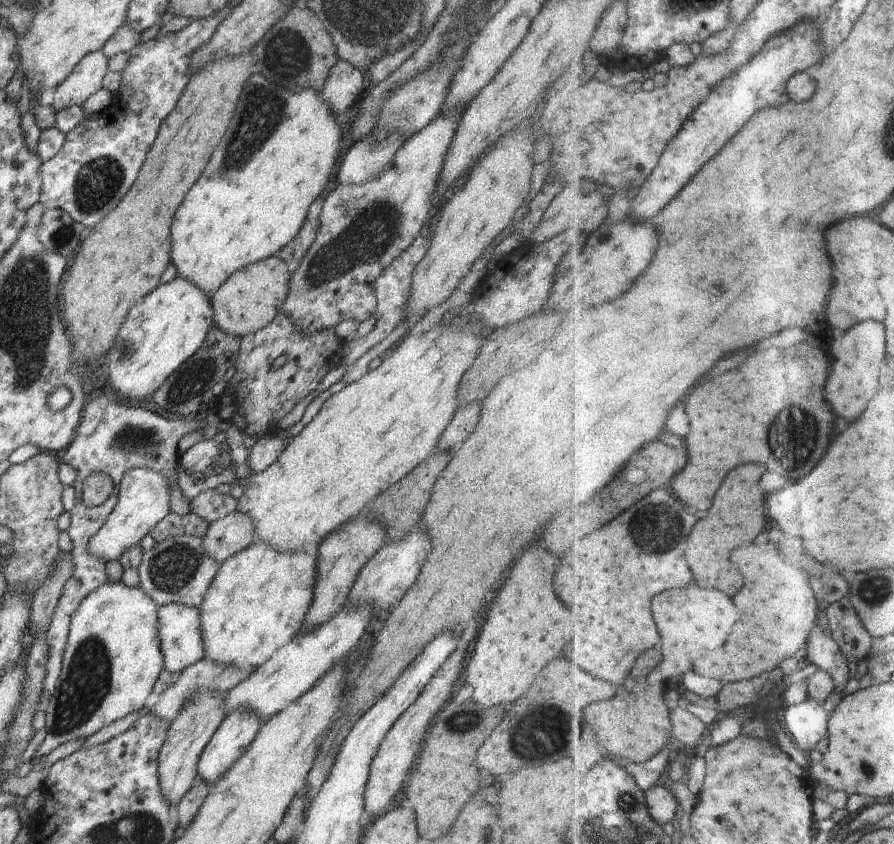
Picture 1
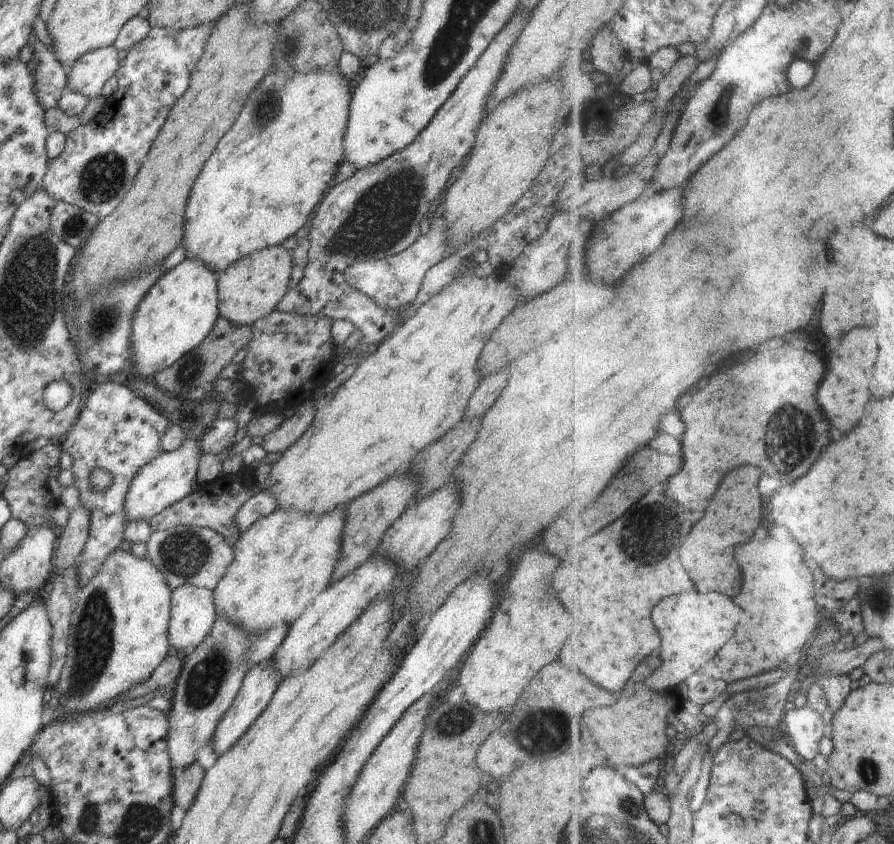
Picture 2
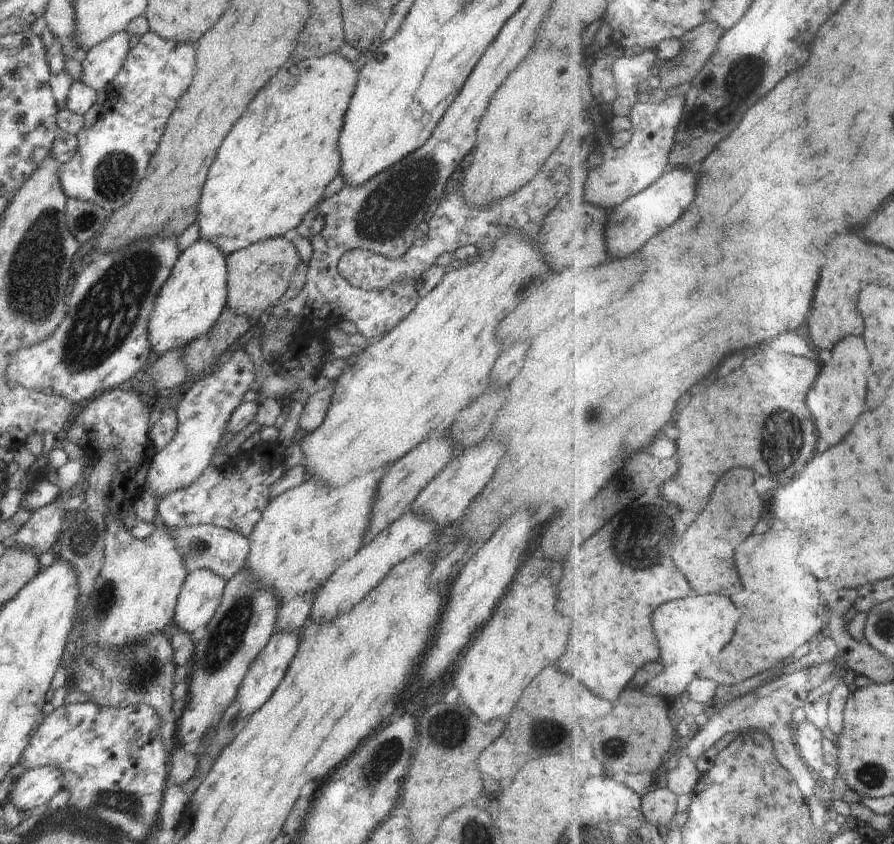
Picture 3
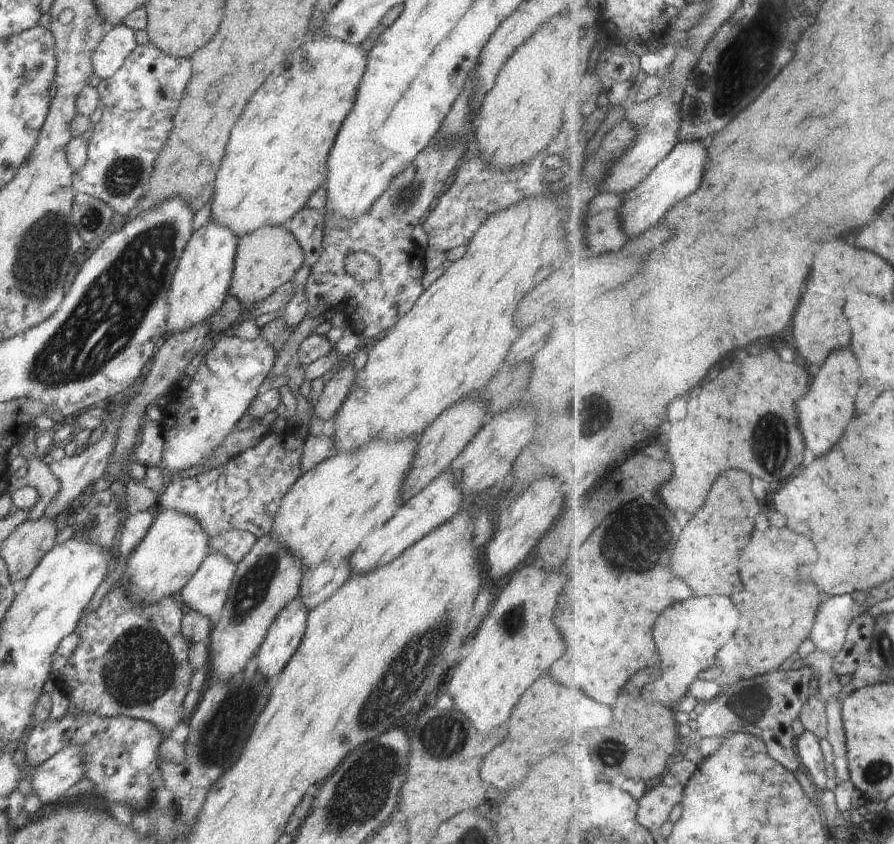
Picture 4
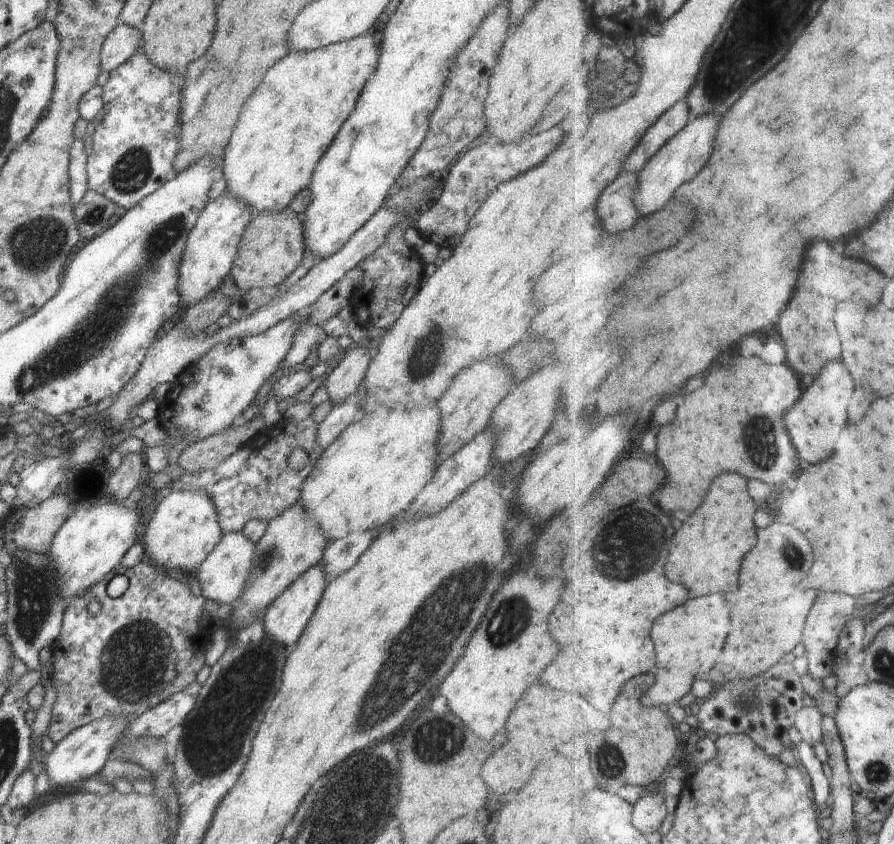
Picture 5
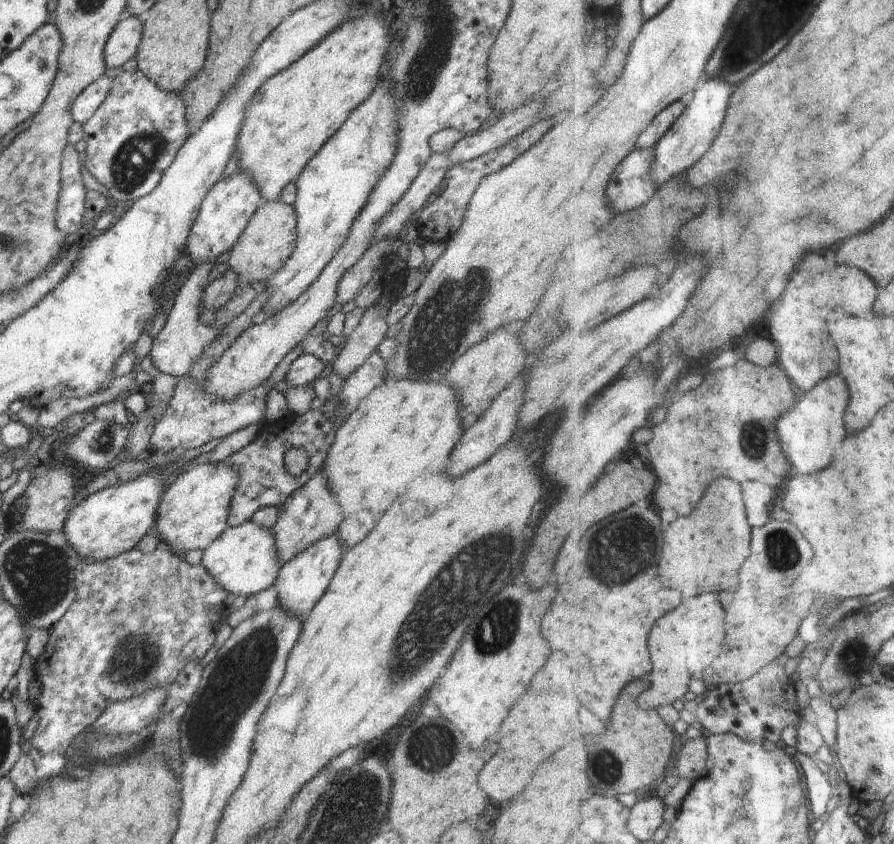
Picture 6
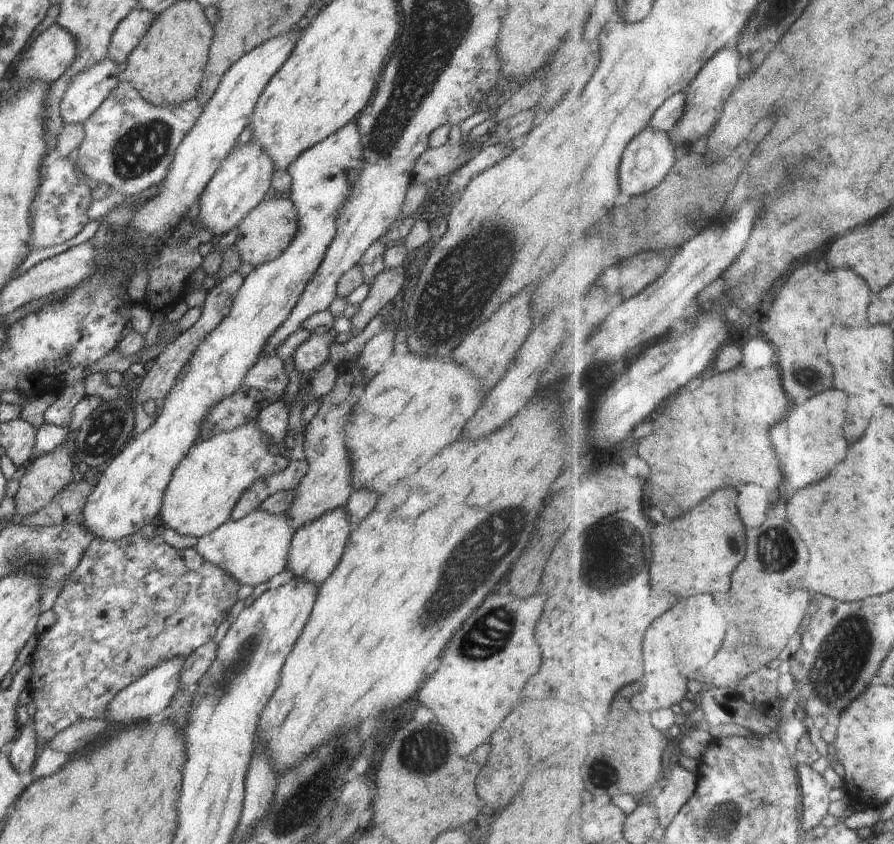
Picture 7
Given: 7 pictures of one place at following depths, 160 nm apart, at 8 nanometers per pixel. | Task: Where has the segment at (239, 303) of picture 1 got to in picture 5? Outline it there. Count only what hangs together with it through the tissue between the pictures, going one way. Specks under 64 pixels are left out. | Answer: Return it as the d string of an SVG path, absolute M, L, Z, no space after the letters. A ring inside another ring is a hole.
M285 212L255 213L240 239L230 274L238 290L279 288L303 259L306 247L304 234L303 222L298 217L288 217Z

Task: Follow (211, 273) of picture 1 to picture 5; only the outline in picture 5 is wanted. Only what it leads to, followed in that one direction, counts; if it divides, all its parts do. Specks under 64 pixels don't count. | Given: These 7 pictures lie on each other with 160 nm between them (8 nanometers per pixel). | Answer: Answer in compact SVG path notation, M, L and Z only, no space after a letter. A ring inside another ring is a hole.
M366 33L317 49L290 52L276 62L276 66L264 76L260 90L256 90L258 96L254 94L244 103L225 146L222 170L227 188L224 193L246 203L254 214L284 212L301 190L309 188L318 161L332 144L343 122L352 114L360 92L376 70L378 46L379 42L374 44L374 36Z

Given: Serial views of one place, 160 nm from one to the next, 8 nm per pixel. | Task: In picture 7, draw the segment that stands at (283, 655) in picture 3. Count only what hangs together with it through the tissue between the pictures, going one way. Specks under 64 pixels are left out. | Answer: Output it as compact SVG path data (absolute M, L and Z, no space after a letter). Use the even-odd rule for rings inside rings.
M344 507L328 511L301 527L293 534L285 572L289 577L303 579L319 588L338 566L352 529Z

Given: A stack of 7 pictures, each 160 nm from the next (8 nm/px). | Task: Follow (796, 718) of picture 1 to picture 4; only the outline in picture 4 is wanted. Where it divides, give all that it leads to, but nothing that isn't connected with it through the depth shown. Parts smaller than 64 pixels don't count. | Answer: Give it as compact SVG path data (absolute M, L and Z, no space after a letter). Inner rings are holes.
M806 730L799 738L799 755L803 760L805 772L814 780L816 786L826 788L828 786L828 763L820 746L820 738L817 734Z

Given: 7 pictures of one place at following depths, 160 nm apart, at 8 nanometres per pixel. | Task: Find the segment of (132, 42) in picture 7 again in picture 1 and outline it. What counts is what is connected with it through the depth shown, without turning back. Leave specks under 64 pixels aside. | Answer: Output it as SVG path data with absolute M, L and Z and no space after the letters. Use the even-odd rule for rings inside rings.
M100 51L88 53L84 58L80 59L80 62L74 67L74 70L56 87L54 92L54 100L51 107L58 114L61 110L77 106L82 107L84 102L96 94L100 88L102 88L102 80L104 75L108 72L108 60L107 56L104 56Z

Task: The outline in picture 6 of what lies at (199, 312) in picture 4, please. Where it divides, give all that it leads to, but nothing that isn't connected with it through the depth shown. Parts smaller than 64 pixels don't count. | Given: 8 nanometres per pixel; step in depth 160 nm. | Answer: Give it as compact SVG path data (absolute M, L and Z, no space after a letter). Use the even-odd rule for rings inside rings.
M237 172L226 179L220 179L204 197L199 215L187 236L185 251L193 262L192 267L216 260L228 252L244 232L255 210L263 203L258 187L244 173Z

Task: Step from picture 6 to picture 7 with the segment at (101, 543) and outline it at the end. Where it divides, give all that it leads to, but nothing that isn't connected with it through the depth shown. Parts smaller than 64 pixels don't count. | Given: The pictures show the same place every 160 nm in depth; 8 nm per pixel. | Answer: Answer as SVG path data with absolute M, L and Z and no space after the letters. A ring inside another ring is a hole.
M352 120L322 142L304 151L288 167L287 173L291 176L291 189L287 198L295 204L298 211L299 225L295 237L276 260L256 267L244 279L240 290L237 290L228 316L224 317L221 323L197 346L186 364L184 372L178 376L177 382L165 396L158 418L151 427L148 427L148 430L141 435L134 436L110 461L107 470L102 473L94 490L88 495L80 514L78 524L82 528L99 539L117 541L128 535L140 533L140 528L150 522L157 523L164 491L169 485L174 469L200 439L201 422L206 418L209 410L220 400L234 394L240 388L248 369L252 368L263 354L267 340L279 326L284 324L288 315L294 310L308 281L324 260L330 243L336 236L336 223L341 206L344 206L349 189L353 187L363 170L365 163L363 150L359 126L356 120Z

